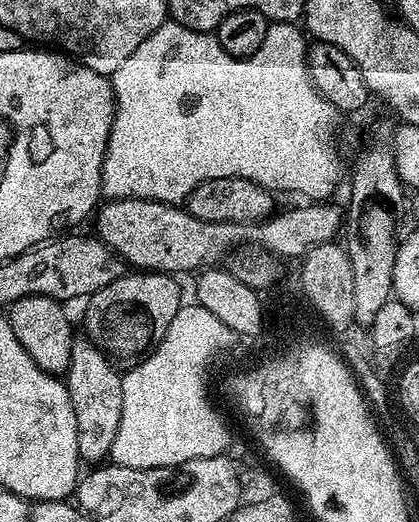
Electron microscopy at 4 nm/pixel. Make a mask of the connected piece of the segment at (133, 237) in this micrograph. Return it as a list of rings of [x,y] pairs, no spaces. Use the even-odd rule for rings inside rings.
[[[114,199],[105,202],[95,212],[95,238],[119,255],[125,264],[141,272],[176,271],[199,272],[209,265],[216,265],[229,251],[235,252],[245,245],[263,247],[277,257],[299,260],[320,243],[331,243],[341,234],[346,215],[332,201],[308,201],[305,207],[292,207],[289,211],[273,214],[258,223],[223,223],[202,221],[180,205],[159,203],[153,199]]]

